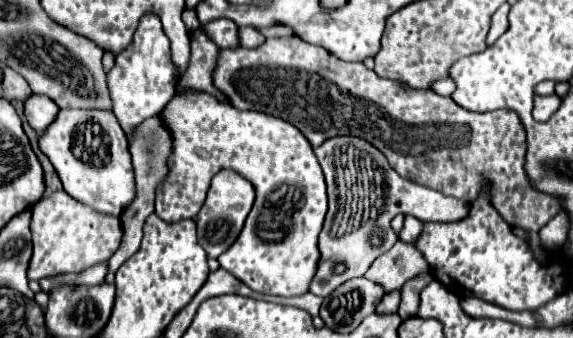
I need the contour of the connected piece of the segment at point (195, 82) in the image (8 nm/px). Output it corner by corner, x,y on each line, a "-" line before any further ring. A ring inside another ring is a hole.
204,32
192,34
192,58
190,58
190,66
188,66
180,86
210,92
218,100
228,102
224,98
224,94
218,92
216,86
212,84
212,70
216,66
216,58
218,58
218,46

